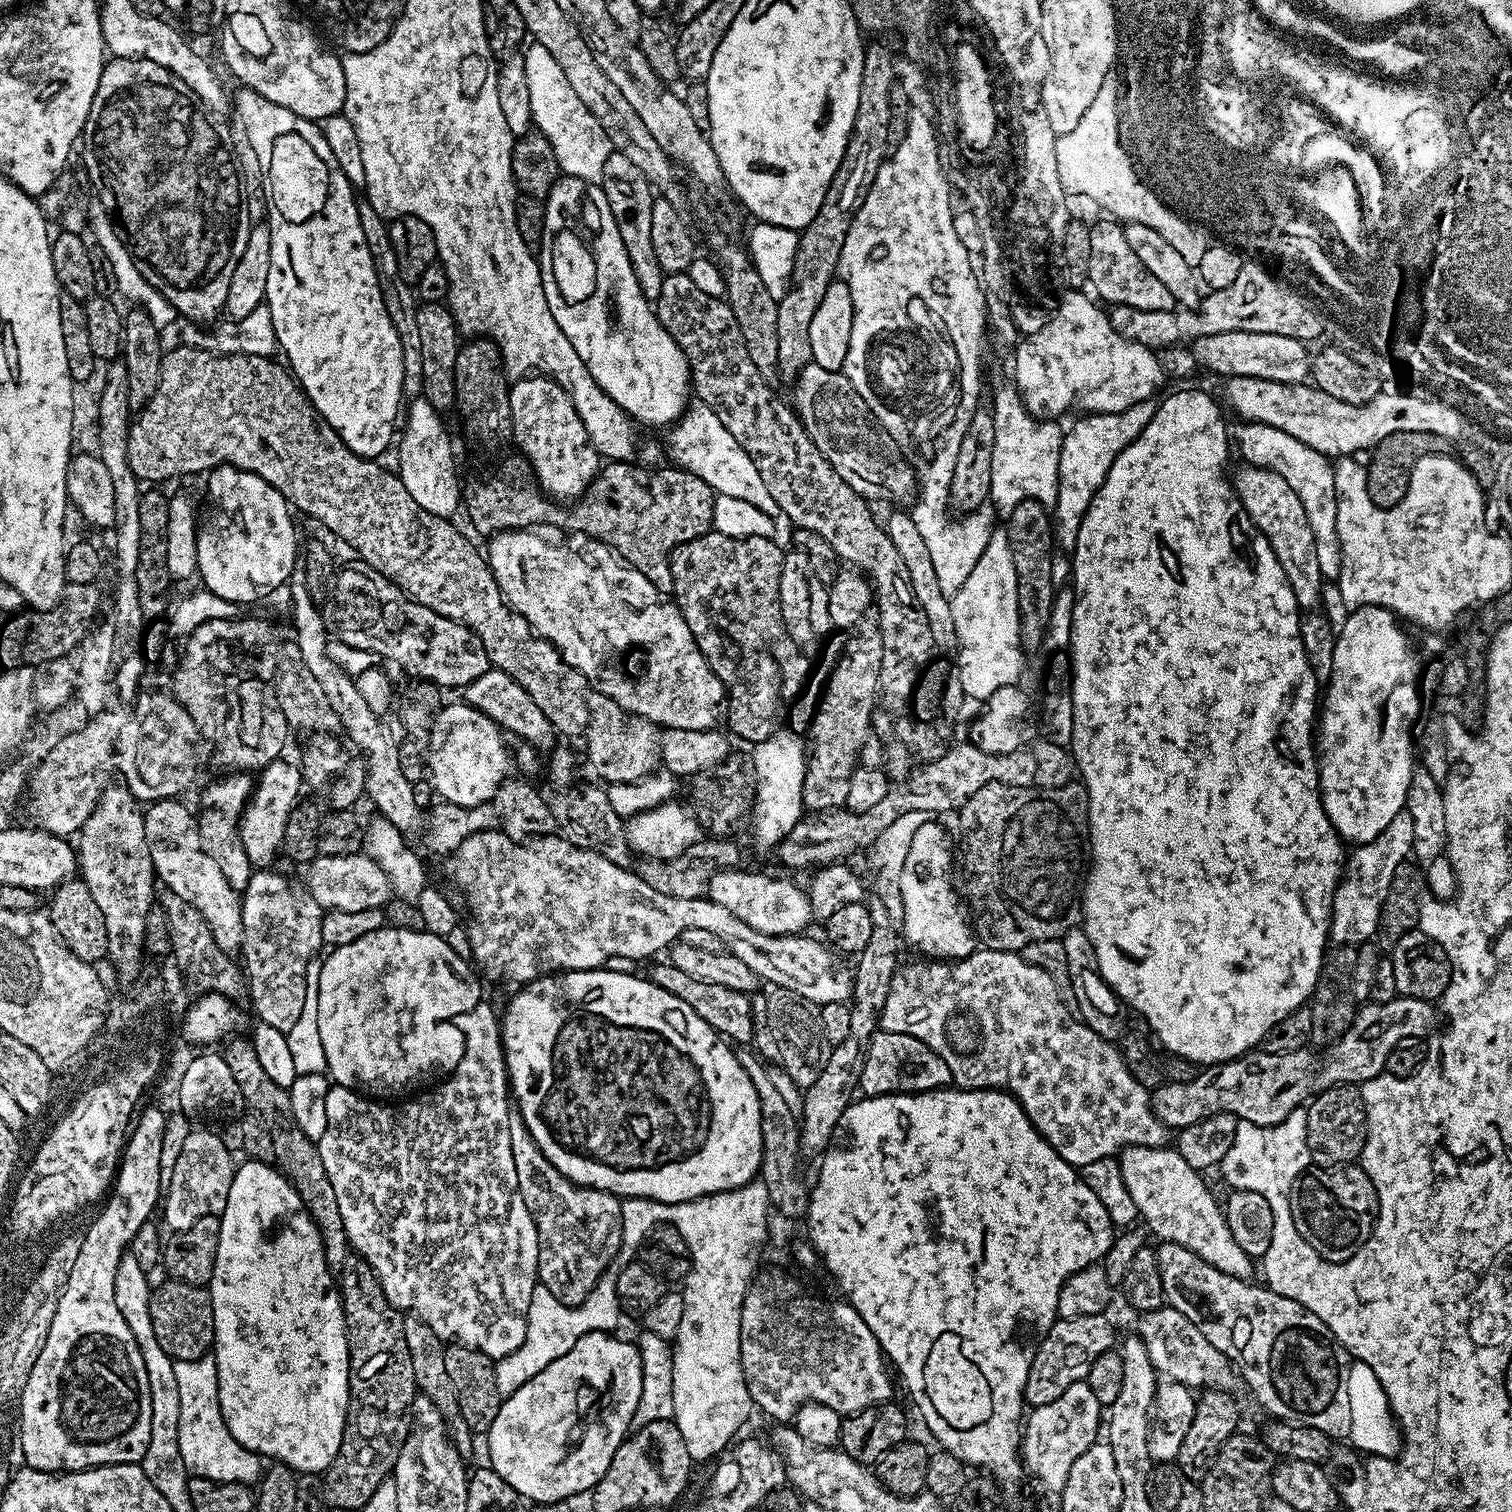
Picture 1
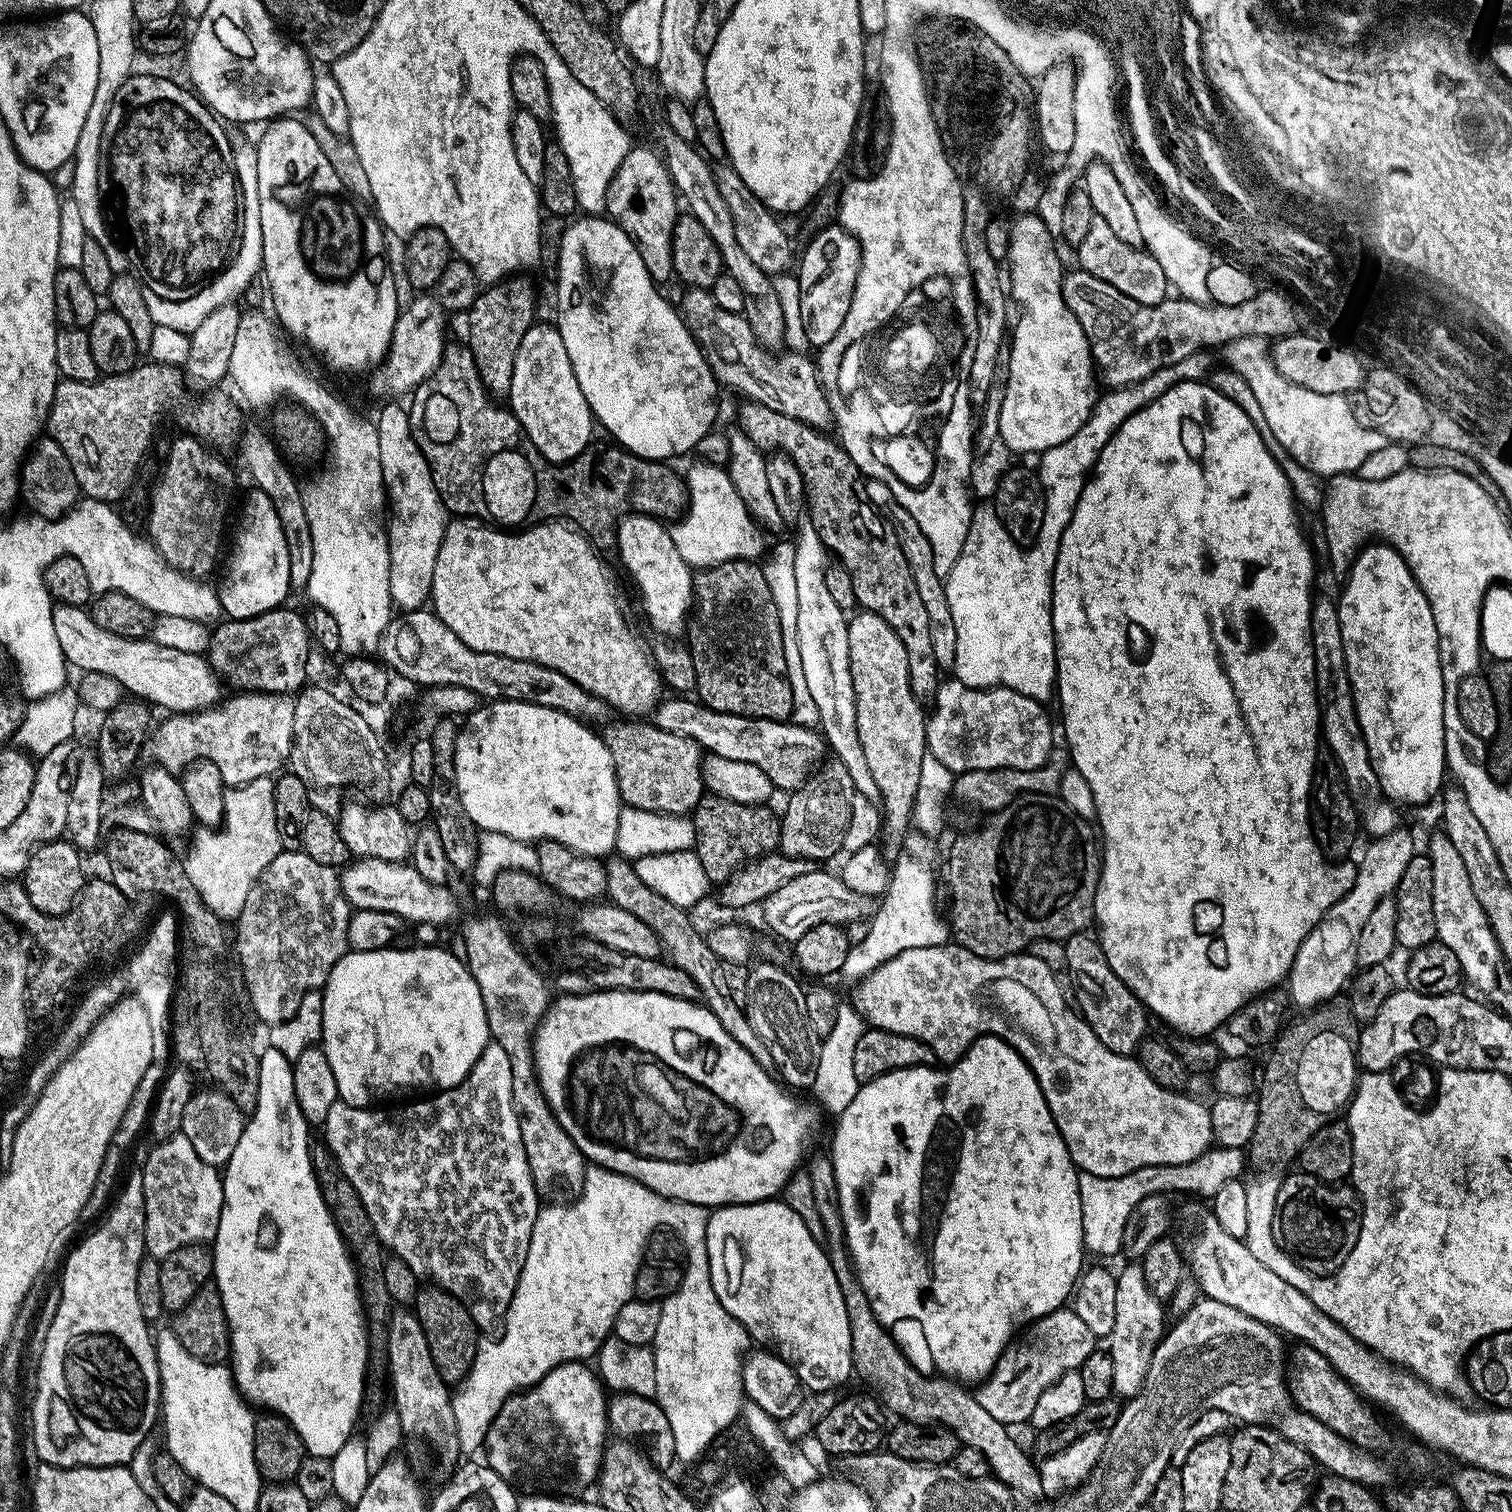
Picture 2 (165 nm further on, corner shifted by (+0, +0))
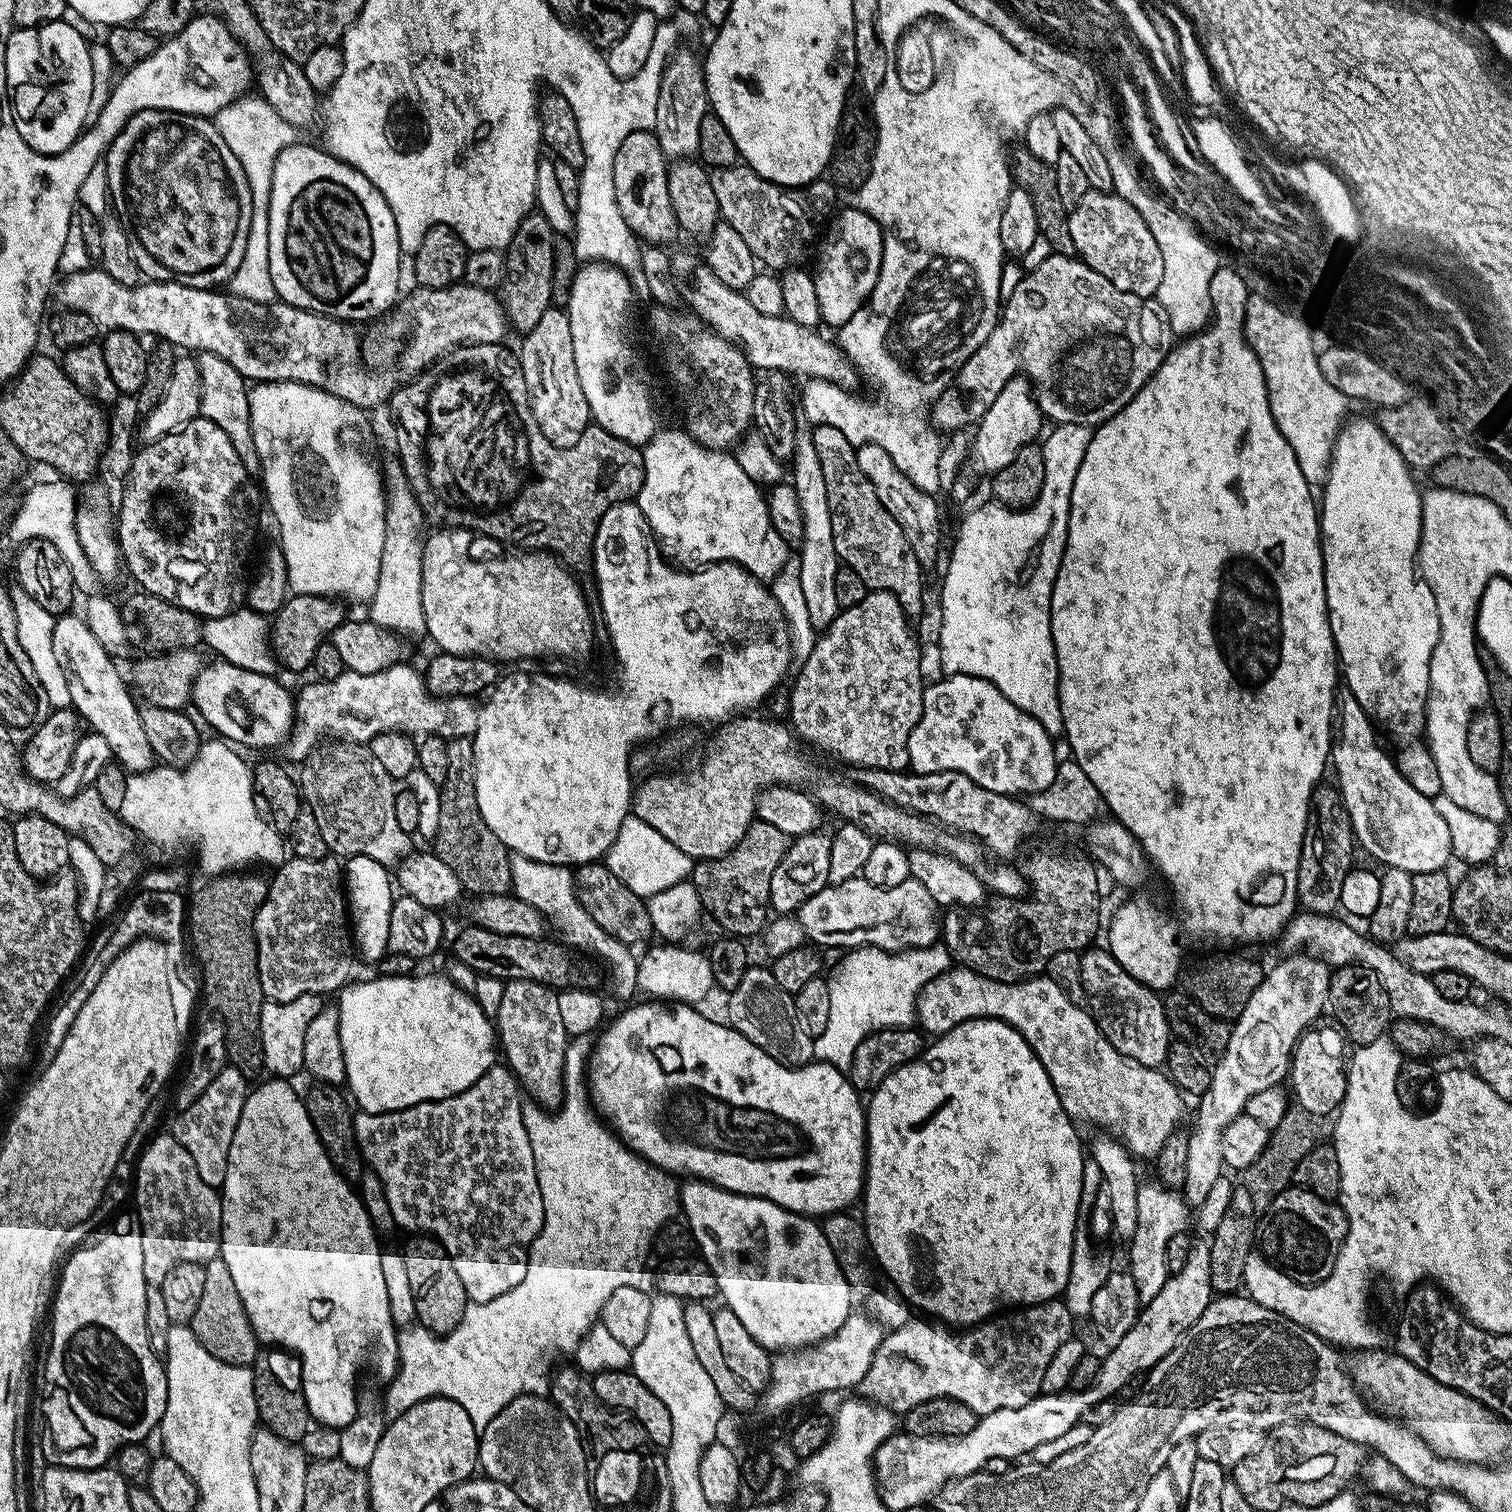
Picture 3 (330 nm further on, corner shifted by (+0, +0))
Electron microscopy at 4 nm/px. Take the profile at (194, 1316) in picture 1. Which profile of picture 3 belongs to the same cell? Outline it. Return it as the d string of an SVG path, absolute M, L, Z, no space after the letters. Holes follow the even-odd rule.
M219 1258L208 1261L204 1265L206 1279L202 1299L198 1302L198 1310L190 1325L198 1342L218 1358L218 1362L226 1362L230 1366L252 1368L257 1363L256 1355L262 1351L260 1339L254 1334L254 1326L250 1326L250 1318L246 1314L246 1306L242 1306L242 1298L238 1298L238 1286L234 1286L234 1278L230 1278L230 1269L226 1262Z

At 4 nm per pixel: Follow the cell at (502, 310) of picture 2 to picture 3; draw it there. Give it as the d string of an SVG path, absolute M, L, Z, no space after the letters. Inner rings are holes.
M533 210L524 217L518 226L514 238L506 249L508 274L502 289L502 303L510 317L516 323L520 334L526 334L538 326L538 318L547 308L553 307L552 279L554 278L554 242L557 233L552 231L550 222L543 213Z

